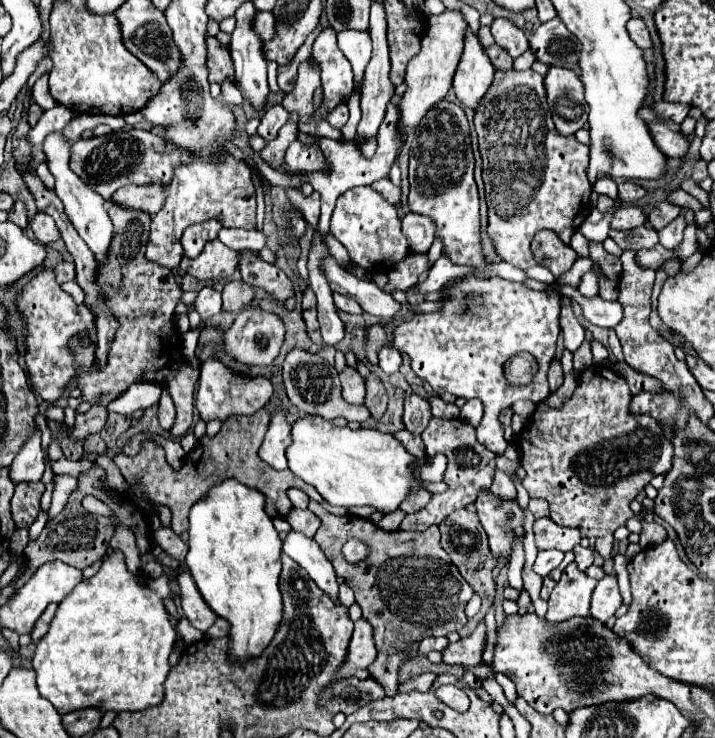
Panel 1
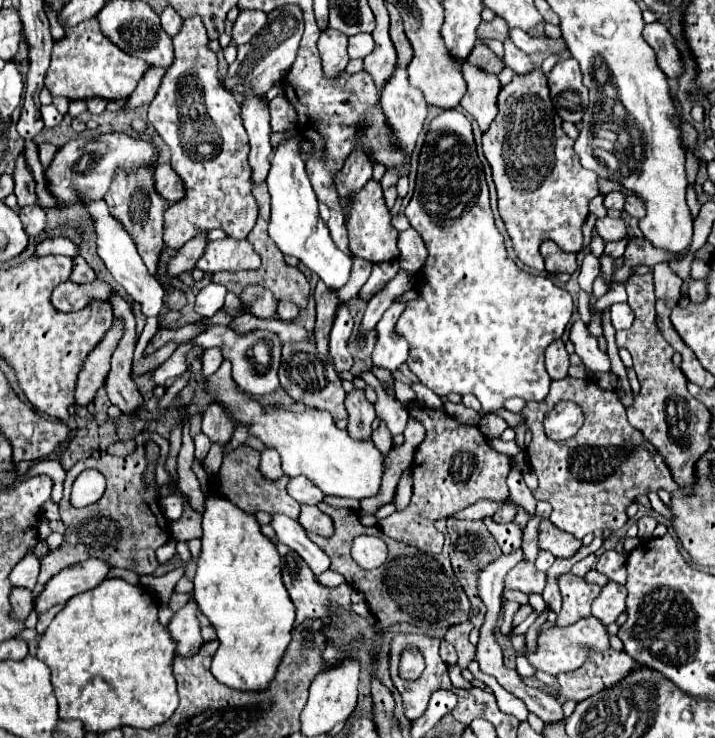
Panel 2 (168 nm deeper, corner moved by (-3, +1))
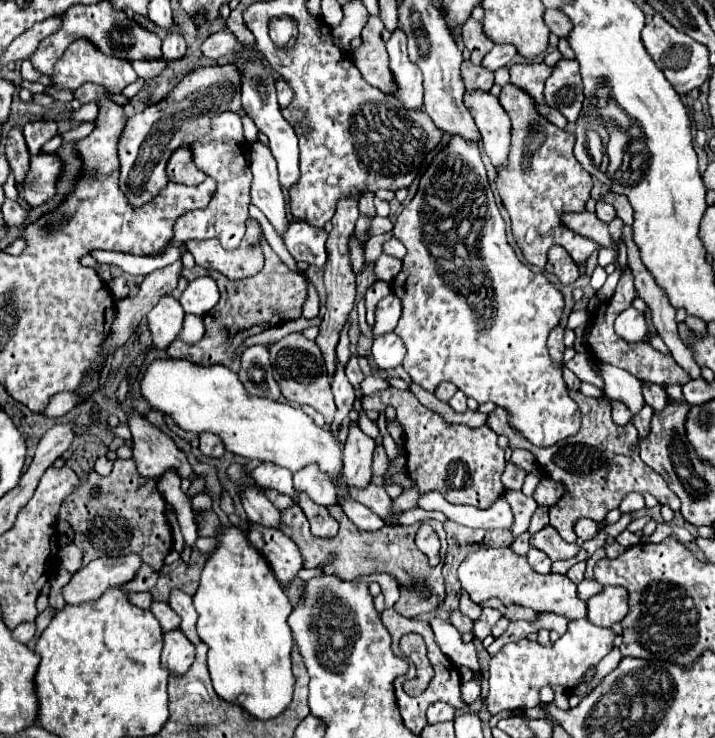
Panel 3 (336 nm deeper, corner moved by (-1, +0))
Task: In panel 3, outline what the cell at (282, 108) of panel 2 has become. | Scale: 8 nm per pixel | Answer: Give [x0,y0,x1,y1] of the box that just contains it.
[276,79,294,107]

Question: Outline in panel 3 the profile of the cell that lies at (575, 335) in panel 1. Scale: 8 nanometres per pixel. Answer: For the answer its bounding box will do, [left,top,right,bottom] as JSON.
[598,365,644,415]

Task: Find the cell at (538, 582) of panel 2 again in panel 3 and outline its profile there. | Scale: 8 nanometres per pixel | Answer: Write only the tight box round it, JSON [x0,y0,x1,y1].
[458,547,586,619]

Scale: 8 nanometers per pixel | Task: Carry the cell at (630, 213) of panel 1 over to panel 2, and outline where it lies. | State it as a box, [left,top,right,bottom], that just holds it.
[596,218,626,242]

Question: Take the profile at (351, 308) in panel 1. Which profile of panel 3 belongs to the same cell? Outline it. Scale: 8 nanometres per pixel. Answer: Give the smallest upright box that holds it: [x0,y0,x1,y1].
[376,255,402,281]

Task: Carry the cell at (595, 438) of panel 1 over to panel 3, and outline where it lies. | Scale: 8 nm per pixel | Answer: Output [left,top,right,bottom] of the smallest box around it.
[486,391,680,543]

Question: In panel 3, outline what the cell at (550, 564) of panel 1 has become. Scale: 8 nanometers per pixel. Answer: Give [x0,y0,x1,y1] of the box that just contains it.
[528,549,552,573]

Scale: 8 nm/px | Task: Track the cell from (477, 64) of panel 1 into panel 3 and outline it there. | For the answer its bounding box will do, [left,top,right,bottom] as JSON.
[464,91,510,167]

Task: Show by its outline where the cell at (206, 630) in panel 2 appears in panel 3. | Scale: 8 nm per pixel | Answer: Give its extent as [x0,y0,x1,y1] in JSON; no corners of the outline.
[168,589,200,645]

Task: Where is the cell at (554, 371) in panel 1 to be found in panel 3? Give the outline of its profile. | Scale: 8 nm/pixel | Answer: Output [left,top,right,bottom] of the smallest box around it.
[548,327,564,361]

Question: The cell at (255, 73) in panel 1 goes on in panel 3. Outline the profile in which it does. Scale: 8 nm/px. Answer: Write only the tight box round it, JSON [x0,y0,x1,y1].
[250,141,288,237]

